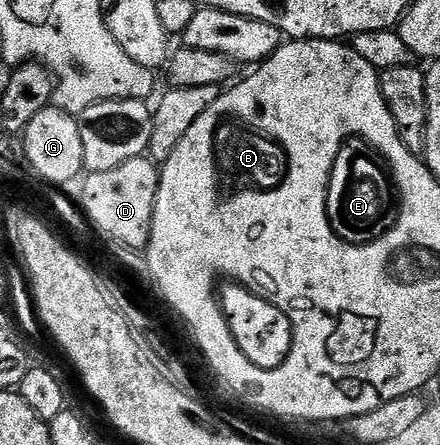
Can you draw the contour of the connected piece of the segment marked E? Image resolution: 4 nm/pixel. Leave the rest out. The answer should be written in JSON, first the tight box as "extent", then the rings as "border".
{"extent":[326,139,400,247],"border":[[[346,139],[340,146],[326,194],[328,220],[334,233],[342,241],[359,247],[382,238],[400,216],[400,196],[390,165],[386,157],[364,139]]]}

